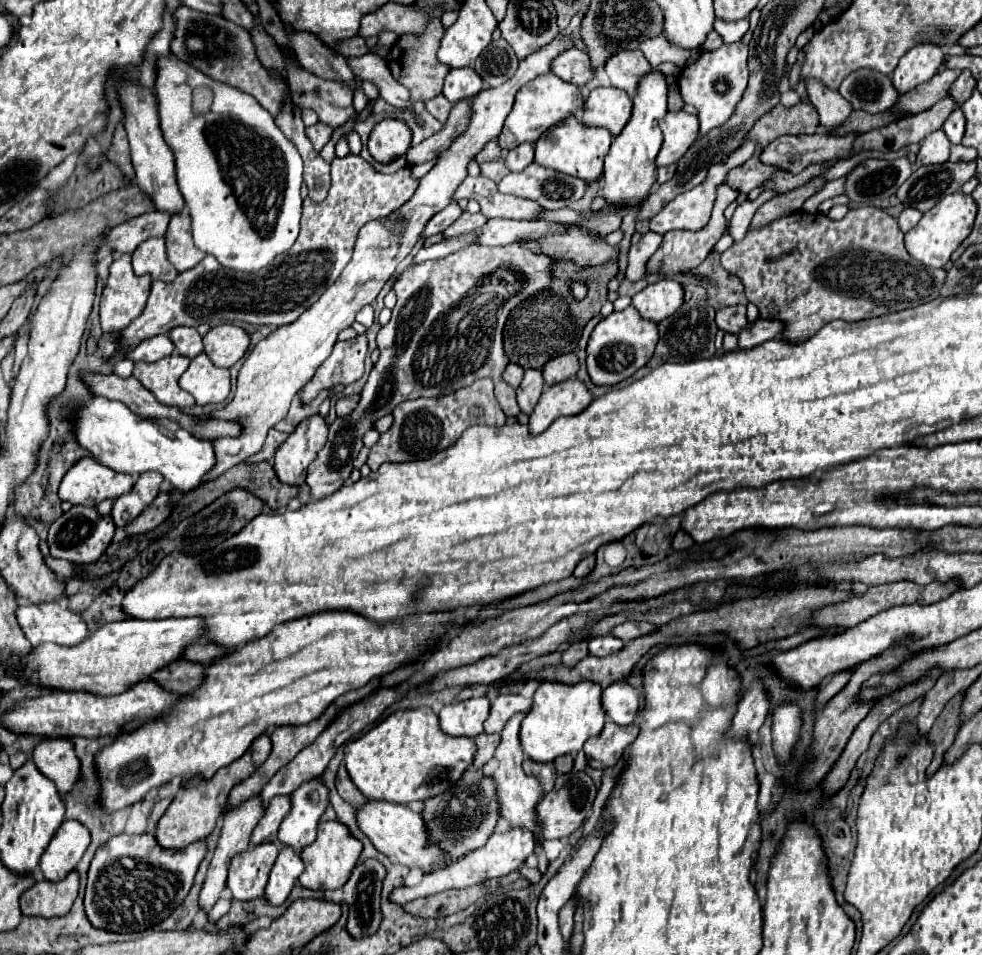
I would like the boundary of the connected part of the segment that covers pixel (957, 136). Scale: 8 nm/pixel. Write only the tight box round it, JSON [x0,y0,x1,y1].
[942,108,964,144]

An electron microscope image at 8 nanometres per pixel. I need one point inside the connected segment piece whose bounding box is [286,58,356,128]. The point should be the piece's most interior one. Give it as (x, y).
(332, 101)

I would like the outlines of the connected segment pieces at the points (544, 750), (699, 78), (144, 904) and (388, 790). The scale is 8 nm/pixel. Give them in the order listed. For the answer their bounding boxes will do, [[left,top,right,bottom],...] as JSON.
[[520,682,606,762],[678,42,748,134],[84,834,206,932],[344,710,476,804]]

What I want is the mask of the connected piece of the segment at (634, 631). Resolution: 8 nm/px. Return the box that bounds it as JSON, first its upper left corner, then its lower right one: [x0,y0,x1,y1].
[612,622,658,642]

